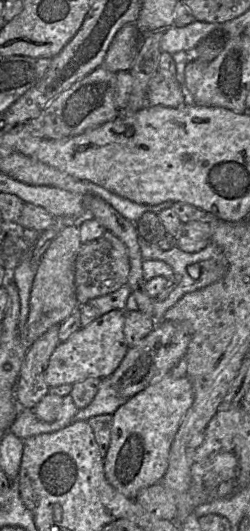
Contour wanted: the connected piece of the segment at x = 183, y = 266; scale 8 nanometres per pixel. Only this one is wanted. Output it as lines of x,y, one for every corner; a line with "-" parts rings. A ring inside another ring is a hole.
138,234
137,241
140,247
142,258
145,260
161,260
173,269
173,273
180,277
180,282
170,291
168,296
163,300
153,299
153,318
156,322
165,320
165,312
172,307
181,297
189,292
201,289
208,286
219,279
221,279
228,271
228,260
223,253
222,249
212,243
211,241
202,250
198,252
185,252
181,250
177,245
169,250
162,250
159,247
150,244
-
213,259
217,265
212,270
205,270
200,267
201,261

